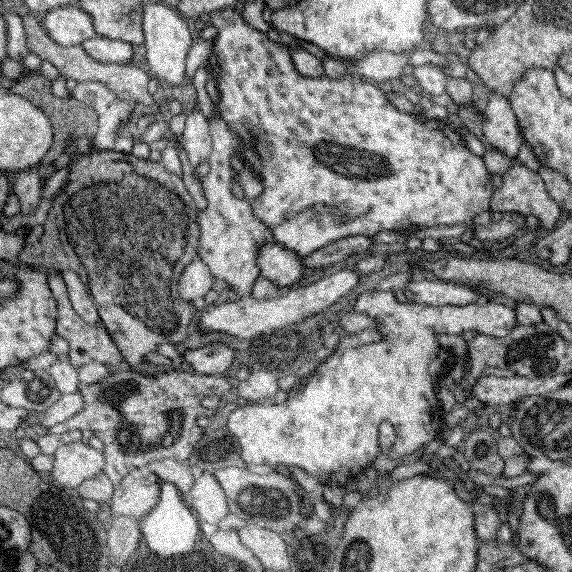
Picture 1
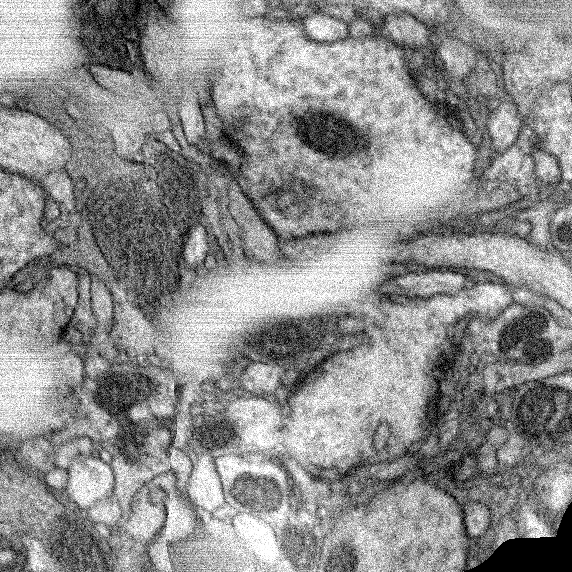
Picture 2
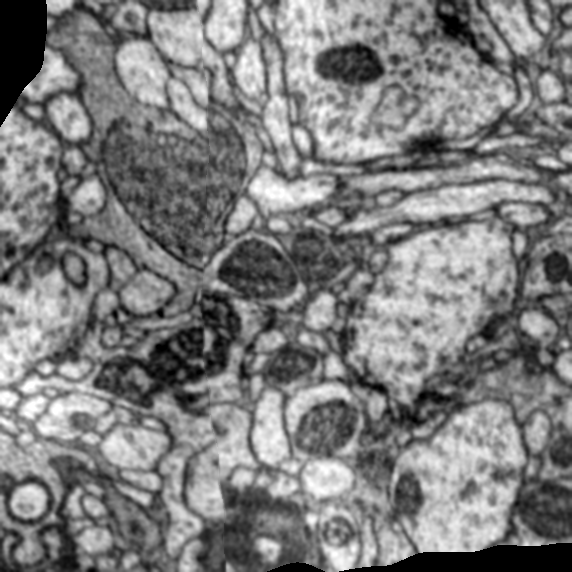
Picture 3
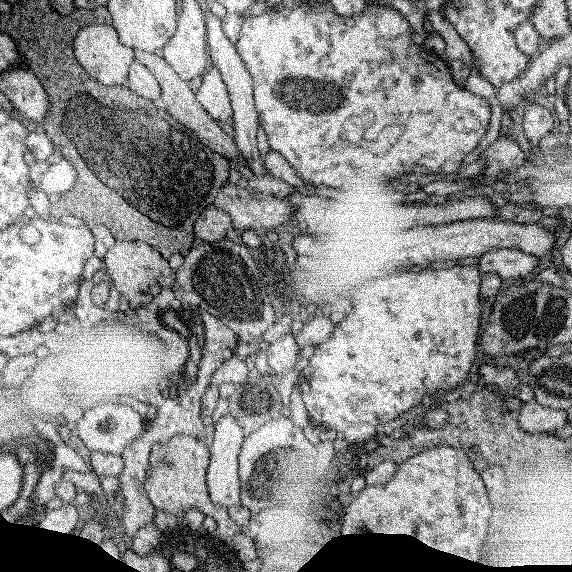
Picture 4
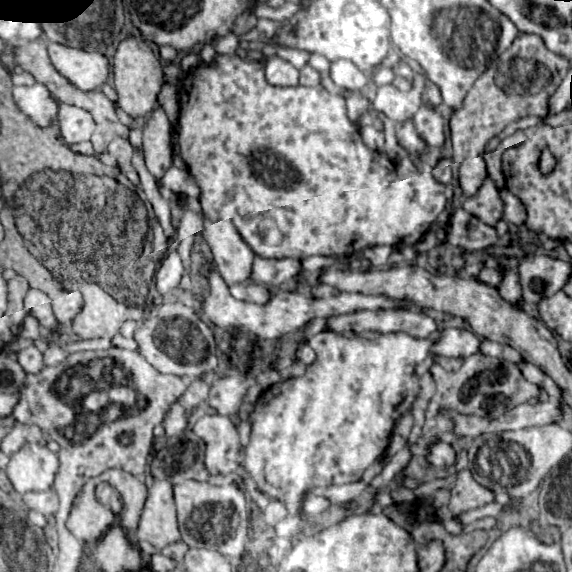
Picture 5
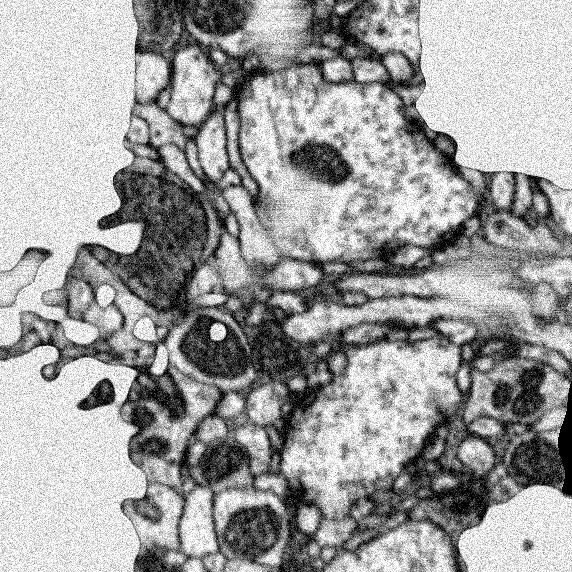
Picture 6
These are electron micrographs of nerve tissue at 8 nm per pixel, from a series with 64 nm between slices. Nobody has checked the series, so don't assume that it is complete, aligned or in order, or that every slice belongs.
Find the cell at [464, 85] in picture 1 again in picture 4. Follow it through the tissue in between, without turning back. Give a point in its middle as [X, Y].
[528, 37]

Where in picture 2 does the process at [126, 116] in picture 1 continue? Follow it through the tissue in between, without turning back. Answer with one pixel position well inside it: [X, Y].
[129, 137]

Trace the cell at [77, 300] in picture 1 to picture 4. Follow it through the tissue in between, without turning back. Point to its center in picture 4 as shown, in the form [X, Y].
[132, 267]

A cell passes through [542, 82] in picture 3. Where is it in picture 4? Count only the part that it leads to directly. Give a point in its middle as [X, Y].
[538, 122]

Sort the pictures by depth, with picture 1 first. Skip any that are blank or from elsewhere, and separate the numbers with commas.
1, 2, 5, 6, 3, 4

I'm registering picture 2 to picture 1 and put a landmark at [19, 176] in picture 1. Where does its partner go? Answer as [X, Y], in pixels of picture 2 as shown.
[55, 187]

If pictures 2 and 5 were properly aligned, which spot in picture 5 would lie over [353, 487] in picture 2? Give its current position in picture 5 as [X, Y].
[310, 505]

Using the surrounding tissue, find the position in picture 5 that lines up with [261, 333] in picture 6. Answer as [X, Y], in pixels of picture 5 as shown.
[227, 324]

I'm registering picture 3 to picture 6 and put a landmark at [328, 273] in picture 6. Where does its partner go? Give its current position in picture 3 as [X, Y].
[360, 177]

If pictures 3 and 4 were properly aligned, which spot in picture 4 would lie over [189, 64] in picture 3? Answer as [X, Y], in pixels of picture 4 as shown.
[150, 45]

